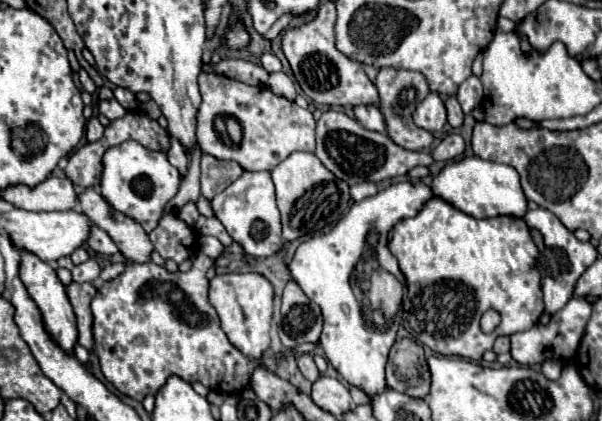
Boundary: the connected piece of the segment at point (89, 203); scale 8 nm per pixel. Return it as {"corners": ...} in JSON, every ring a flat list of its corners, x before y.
{"corners":[[94,187,80,191,78,205,82,213,94,221,94,225,104,229,112,237,112,241,118,245,120,253,128,261,132,263,150,261,150,253,154,245,148,239,142,225,132,217,112,209,108,201,100,195,100,191,96,191]]}

